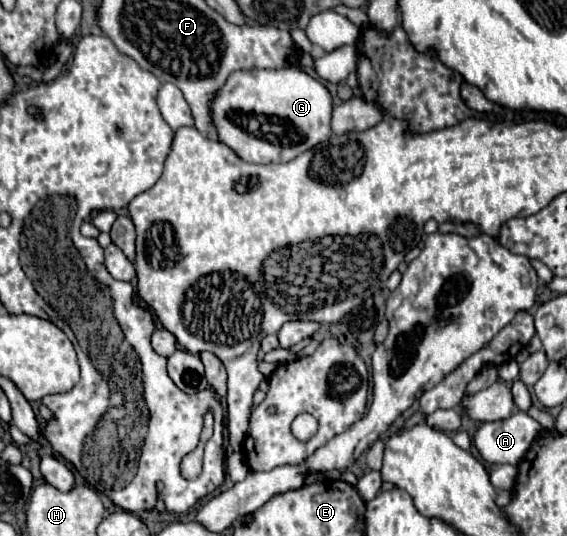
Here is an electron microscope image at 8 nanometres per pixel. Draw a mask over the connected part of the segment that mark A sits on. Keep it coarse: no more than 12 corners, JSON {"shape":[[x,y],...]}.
{"shape":[[525,411],[481,423],[473,443],[517,465],[543,427]]}

